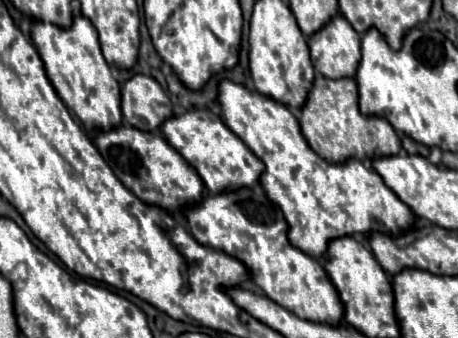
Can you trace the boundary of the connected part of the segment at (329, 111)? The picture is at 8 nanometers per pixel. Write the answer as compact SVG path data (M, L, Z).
M316 72L314 84L300 110L300 128L310 148L328 162L344 162L348 158L378 158L400 152L400 140L382 116L364 116L358 110L358 88L354 78L326 78Z

